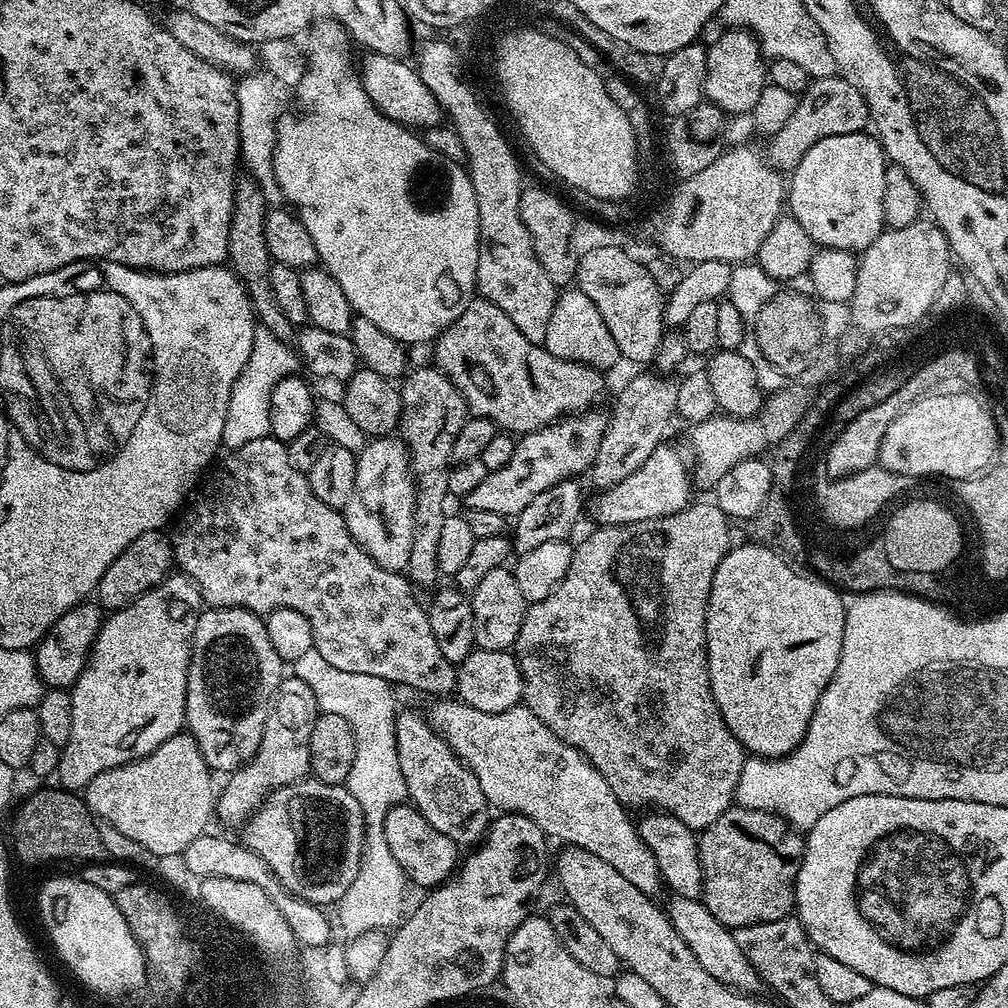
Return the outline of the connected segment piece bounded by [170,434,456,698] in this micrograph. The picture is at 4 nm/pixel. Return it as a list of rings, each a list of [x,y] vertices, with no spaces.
[[[269,434],[262,438],[254,438],[254,442],[246,442],[246,446],[229,451],[227,455],[224,461],[221,459],[211,469],[213,480],[205,479],[199,485],[195,493],[196,501],[194,496],[191,503],[179,513],[175,521],[176,529],[170,532],[175,567],[195,582],[200,591],[201,601],[208,608],[245,608],[257,614],[267,614],[283,608],[298,610],[298,614],[302,614],[310,622],[312,646],[318,650],[318,654],[322,654],[322,658],[326,658],[326,662],[330,662],[330,666],[338,670],[346,670],[349,674],[374,674],[374,678],[387,680],[393,686],[405,684],[416,692],[425,692],[426,695],[432,696],[431,698],[451,697],[456,691],[456,665],[442,655],[442,650],[438,650],[438,642],[434,639],[434,630],[430,630],[430,618],[425,605],[419,604],[412,597],[412,592],[414,593],[412,581],[407,575],[378,566],[376,559],[366,554],[363,546],[350,534],[344,521],[343,511],[326,506],[326,502],[322,502],[314,495],[314,490],[310,490],[307,475],[290,466],[287,443],[276,440]]]

